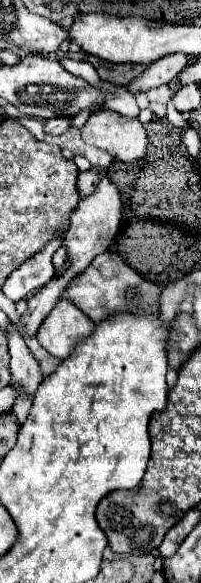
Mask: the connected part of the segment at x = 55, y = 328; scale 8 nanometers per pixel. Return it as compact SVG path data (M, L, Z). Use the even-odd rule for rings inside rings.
M60 300L38 328L38 342L56 358L64 360L74 352L76 344L86 340L94 330L94 322L70 300Z

